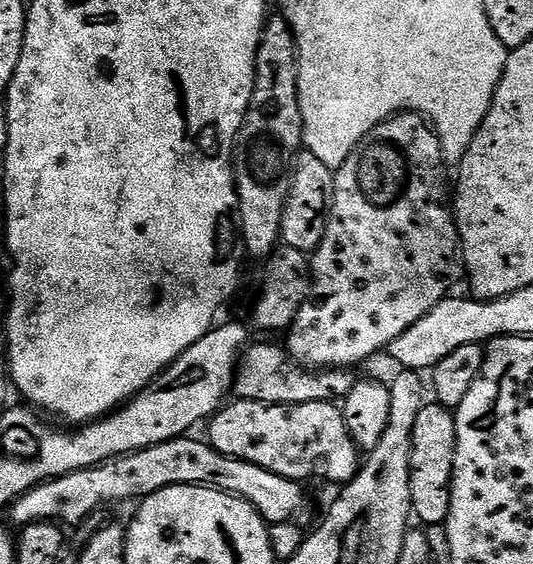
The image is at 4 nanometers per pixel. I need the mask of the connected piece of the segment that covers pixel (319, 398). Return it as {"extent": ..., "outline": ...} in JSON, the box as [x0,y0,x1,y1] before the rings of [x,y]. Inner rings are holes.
{"extent":[233,342,356,406],"outline":[[[259,342],[248,345],[235,367],[233,394],[245,402],[264,402],[270,406],[296,406],[306,402],[338,403],[356,384],[356,375],[347,368],[309,370],[292,360],[282,345]],[[256,345],[256,346],[255,346]]]}

